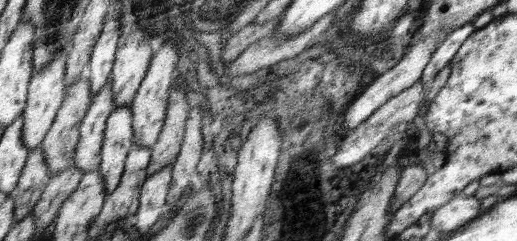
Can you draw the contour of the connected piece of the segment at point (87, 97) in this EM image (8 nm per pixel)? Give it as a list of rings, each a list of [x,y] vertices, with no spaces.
[[[88,63],[83,67],[80,77],[67,88],[66,99],[64,99],[62,107],[59,108],[59,113],[51,125],[50,132],[43,140],[42,150],[44,150],[44,158],[46,158],[50,177],[63,172],[74,161],[75,153],[78,151],[80,125],[82,125],[82,119],[86,115],[92,100],[90,79],[91,69],[90,63]]]

